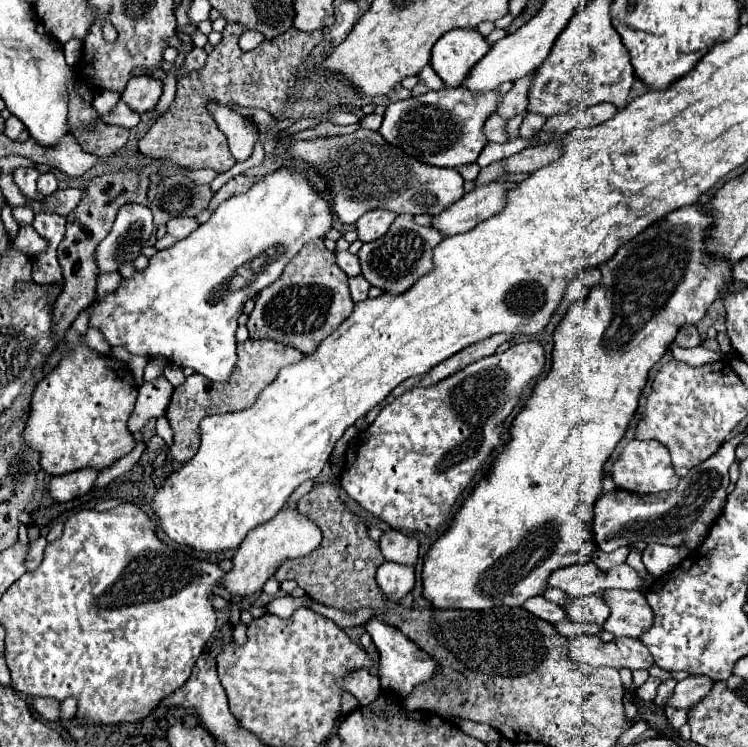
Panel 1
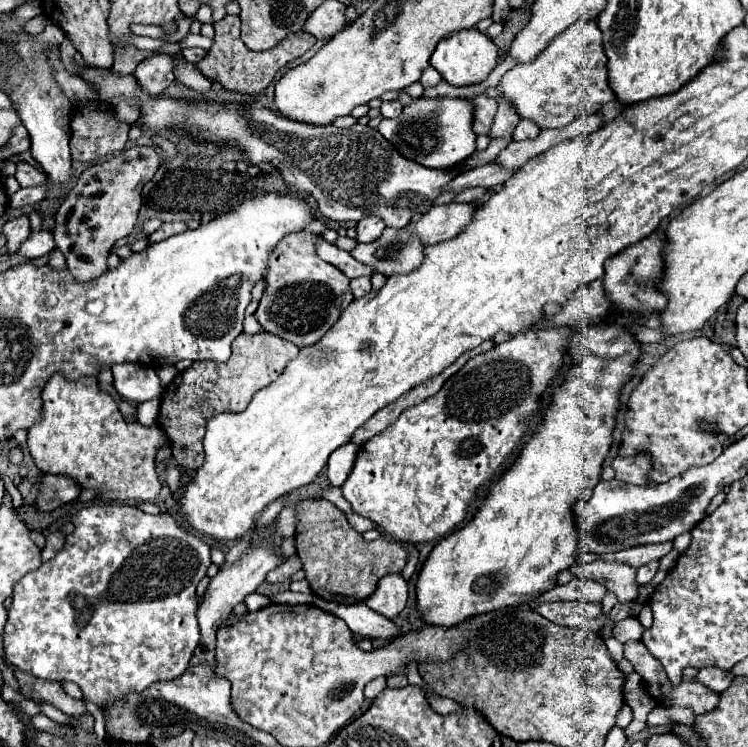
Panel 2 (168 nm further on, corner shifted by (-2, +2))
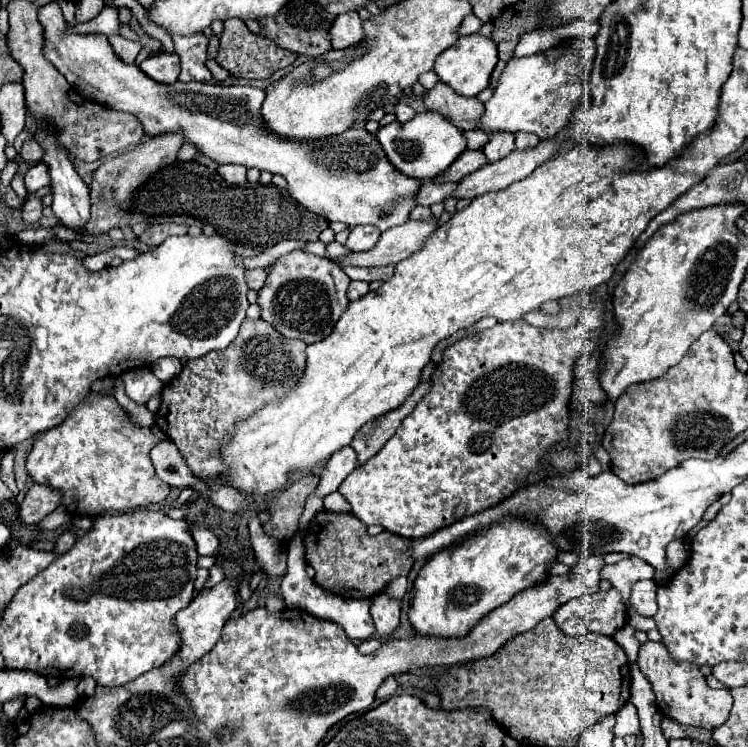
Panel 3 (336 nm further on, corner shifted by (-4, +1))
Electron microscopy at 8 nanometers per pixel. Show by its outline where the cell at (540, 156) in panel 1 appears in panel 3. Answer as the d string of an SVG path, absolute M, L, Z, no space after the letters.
M422 182L416 194L416 204L420 206L432 206L436 202L444 202L452 190L456 188L456 184L452 182L444 182L444 184L434 184L434 182Z

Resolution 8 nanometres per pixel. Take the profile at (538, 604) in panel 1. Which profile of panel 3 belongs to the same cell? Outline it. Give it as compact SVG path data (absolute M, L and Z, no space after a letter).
M616 588L574 598L554 612L556 626L566 636L582 636L588 632L614 636L626 624L628 608Z

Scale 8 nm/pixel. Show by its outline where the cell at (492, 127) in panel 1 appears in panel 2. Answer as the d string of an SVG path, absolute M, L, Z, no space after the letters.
M478 95L472 99L472 103L474 103L474 133L488 135L498 107L496 99L490 99L488 95Z

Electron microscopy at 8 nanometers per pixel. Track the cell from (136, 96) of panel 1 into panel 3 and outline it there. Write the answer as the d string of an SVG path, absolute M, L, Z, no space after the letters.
M158 52L150 58L146 58L140 64L142 72L148 74L152 80L162 82L162 84L172 84L178 80L180 74L180 60L176 54L168 54L168 52Z

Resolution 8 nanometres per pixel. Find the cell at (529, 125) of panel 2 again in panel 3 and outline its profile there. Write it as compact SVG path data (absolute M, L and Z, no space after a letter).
M516 134L516 150L528 150L534 148L540 142L536 134Z

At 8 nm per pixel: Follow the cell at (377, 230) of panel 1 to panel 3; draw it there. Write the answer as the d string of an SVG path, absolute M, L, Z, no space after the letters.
M356 226L350 230L346 248L354 250L354 252L364 252L370 250L372 246L376 246L380 238L380 230L376 230L374 226Z

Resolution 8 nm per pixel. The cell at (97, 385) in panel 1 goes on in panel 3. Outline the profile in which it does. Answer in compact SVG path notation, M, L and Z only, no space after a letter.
M92 392L82 402L82 406L76 406L76 410L68 414L60 426L40 434L34 440L34 446L26 458L26 470L36 484L44 484L62 492L62 506L72 518L94 518L106 512L132 512L166 500L170 492L170 486L156 476L152 460L148 456L156 444L158 438L150 432L150 428L134 424L112 394Z

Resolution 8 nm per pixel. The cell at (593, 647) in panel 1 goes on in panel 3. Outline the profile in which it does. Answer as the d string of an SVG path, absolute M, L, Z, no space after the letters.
M646 642L640 646L638 652L638 666L644 672L644 676L652 682L656 704L662 712L662 716L676 720L678 724L686 726L700 726L706 730L714 730L714 726L720 726L724 720L728 720L730 708L732 708L732 696L728 690L712 690L706 684L704 674L700 672L700 666L694 662L676 662L664 644L660 642Z

